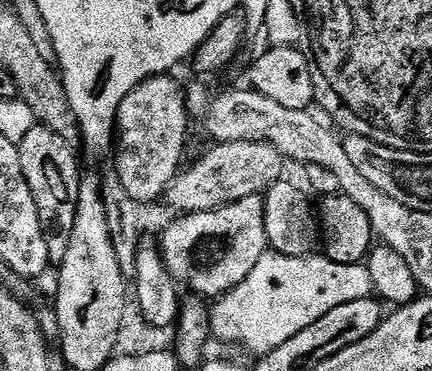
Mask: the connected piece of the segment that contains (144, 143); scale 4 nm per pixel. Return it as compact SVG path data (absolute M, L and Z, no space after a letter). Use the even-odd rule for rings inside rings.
M162 75L139 83L139 87L123 99L115 122L115 173L132 199L142 203L160 202L176 180L191 126L185 95L186 90L183 85L181 89L173 75Z

